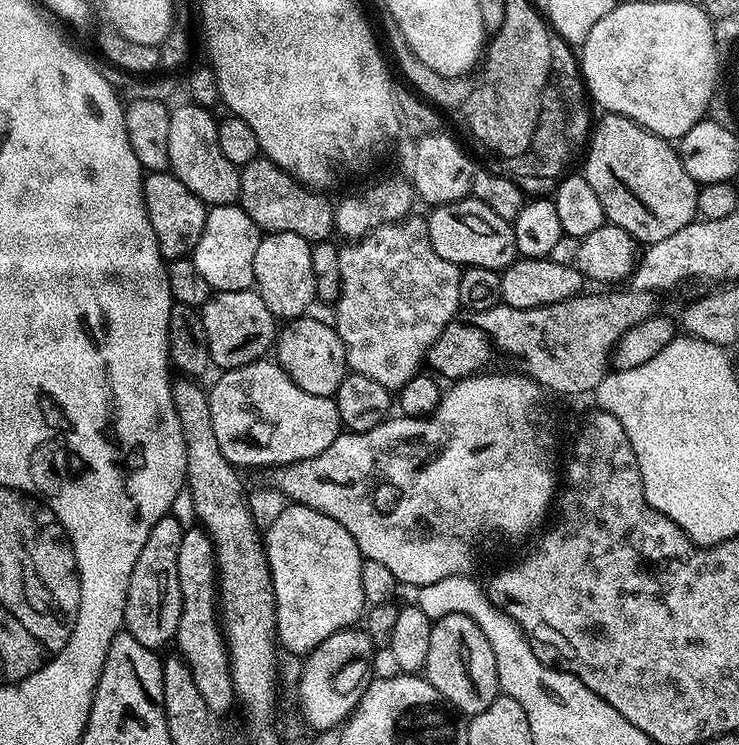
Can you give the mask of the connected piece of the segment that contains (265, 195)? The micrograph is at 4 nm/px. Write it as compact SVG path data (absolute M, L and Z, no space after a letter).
M267 158L254 159L240 168L239 206L250 214L264 234L298 234L298 238L306 238L310 242L332 240L336 232L336 210L333 201L328 201L320 192L323 191L300 183Z

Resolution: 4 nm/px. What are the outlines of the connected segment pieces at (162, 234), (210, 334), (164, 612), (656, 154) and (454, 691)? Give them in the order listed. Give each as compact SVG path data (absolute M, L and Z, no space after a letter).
M171 170L149 172L144 178L144 201L150 226L154 226L154 234L158 238L158 246L165 261L191 257L198 246L198 238L202 238L208 213L208 208L196 197L194 190L188 189Z
M252 288L229 292L213 291L212 297L199 309L199 313L202 327L206 329L210 358L217 369L241 368L256 360L265 359L273 351L278 339L278 320Z
M169 514L154 522L154 530L150 530L146 546L142 546L138 562L134 562L126 594L124 628L138 642L142 642L142 646L153 650L160 650L163 644L173 643L182 614L182 586L178 582L178 550L182 547L186 528L174 517L175 515Z
M604 114L601 117L600 121L598 119L595 121L594 127L591 129L590 139L586 145L586 155L582 160L582 165L584 164L582 174L586 178L586 182L590 182L594 194L598 194L598 202L602 202L602 210L607 223L618 225L622 230L626 230L626 234L630 234L633 240L647 246L654 242L662 242L662 238L670 238L670 234L678 234L678 230L682 230L685 226L692 223L693 220L697 219L698 185L694 178L690 178L690 174L686 174L686 170L680 161L679 151L669 141L662 139L661 136L655 136L653 132L643 128L640 124L635 124L630 118L615 114Z
M461 612L446 614L441 620L433 623L430 630L430 654L426 654L423 671L426 673L426 679L434 686L434 690L438 690L441 698L457 713L468 718L484 712L486 706L490 706L490 702L494 702L494 698L501 695L494 650L490 650L490 642L486 638L486 634L482 634L478 622L474 622L469 616Z

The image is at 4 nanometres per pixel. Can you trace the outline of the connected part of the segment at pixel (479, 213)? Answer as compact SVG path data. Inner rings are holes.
M465 198L435 205L429 212L432 213L426 216L428 240L437 254L446 258L446 262L454 262L464 268L503 270L518 259L511 223L498 218L498 214L494 214L486 202Z

